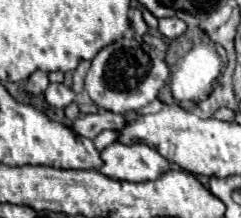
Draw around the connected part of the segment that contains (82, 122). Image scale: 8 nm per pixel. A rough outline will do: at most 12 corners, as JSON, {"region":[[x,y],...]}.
{"region":[[88,114],[72,130],[96,138],[102,130],[126,126],[124,114]]}

